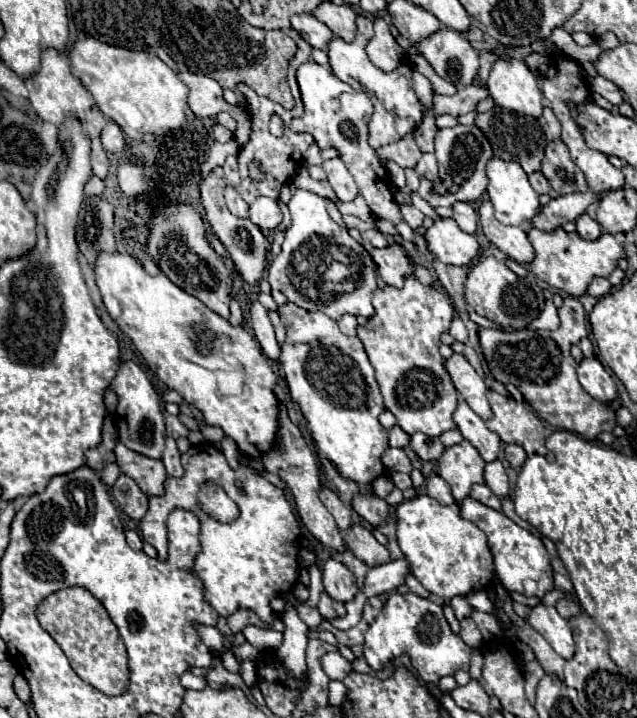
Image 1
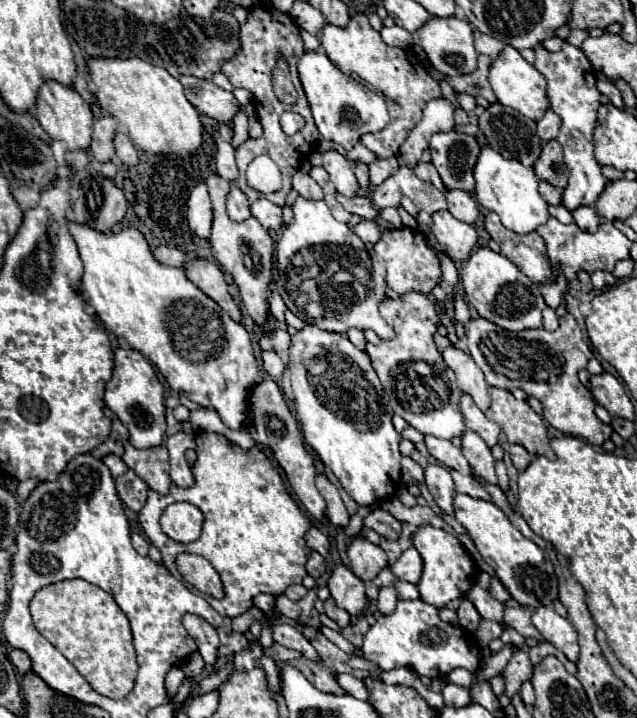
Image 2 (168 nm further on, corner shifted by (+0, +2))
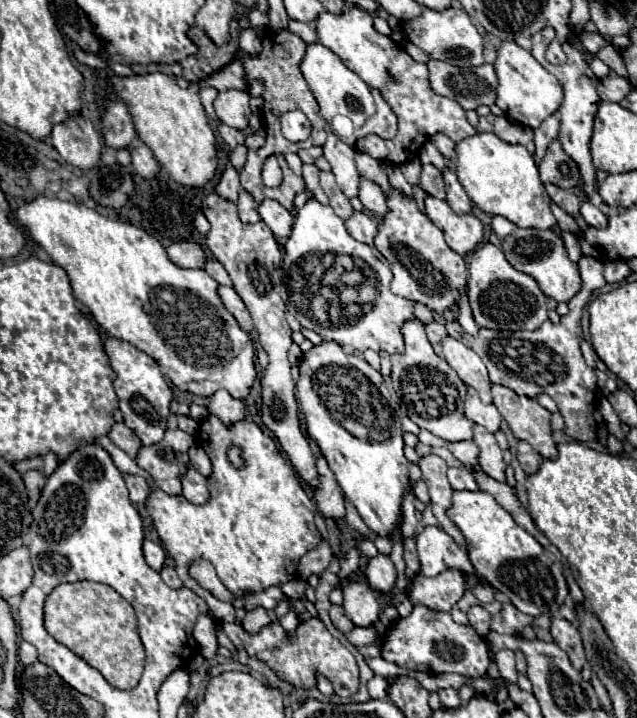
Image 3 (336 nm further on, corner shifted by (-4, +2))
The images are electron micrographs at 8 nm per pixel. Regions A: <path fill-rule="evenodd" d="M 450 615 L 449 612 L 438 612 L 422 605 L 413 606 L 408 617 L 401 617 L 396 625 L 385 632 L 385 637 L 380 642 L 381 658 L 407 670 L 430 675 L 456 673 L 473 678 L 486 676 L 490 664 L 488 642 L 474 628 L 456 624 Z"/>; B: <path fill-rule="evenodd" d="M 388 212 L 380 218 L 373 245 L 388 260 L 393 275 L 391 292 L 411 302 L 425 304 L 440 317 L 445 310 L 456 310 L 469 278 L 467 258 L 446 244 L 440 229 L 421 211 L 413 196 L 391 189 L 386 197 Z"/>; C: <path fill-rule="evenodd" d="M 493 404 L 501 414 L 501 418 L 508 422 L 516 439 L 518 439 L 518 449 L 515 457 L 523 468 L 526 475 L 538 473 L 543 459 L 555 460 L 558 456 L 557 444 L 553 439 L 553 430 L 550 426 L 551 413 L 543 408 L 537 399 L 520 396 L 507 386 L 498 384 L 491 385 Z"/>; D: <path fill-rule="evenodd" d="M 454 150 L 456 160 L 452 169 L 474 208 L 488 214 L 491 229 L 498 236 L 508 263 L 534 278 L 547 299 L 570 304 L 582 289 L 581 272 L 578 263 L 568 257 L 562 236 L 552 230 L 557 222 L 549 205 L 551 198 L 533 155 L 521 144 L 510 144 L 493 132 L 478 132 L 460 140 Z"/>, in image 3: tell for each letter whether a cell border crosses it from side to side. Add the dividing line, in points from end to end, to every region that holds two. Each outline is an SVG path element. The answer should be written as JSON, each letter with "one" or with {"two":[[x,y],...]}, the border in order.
{"A":"one","B":"one","C":{"two":[[519,441],[527,441],[543,458]]},"D":{"two":[[489,218],[494,214],[499,214],[519,227],[551,229]]}}

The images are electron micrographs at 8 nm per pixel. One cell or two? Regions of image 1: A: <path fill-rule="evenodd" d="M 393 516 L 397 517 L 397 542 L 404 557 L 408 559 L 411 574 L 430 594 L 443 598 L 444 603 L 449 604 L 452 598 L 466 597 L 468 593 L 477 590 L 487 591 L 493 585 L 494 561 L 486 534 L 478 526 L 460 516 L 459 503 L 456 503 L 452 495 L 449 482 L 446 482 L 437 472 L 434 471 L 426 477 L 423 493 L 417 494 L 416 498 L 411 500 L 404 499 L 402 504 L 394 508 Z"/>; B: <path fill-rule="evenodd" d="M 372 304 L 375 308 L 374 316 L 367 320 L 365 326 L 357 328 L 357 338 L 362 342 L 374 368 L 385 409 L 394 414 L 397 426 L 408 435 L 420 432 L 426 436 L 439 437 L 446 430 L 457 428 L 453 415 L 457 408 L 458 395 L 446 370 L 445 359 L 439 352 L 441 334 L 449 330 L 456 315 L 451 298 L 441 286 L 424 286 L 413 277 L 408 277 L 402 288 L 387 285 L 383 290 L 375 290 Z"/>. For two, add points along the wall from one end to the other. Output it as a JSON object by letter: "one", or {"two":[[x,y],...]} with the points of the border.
{"A":{"two":[[423,493],[433,497],[442,504],[455,503]]},"B":"one"}

